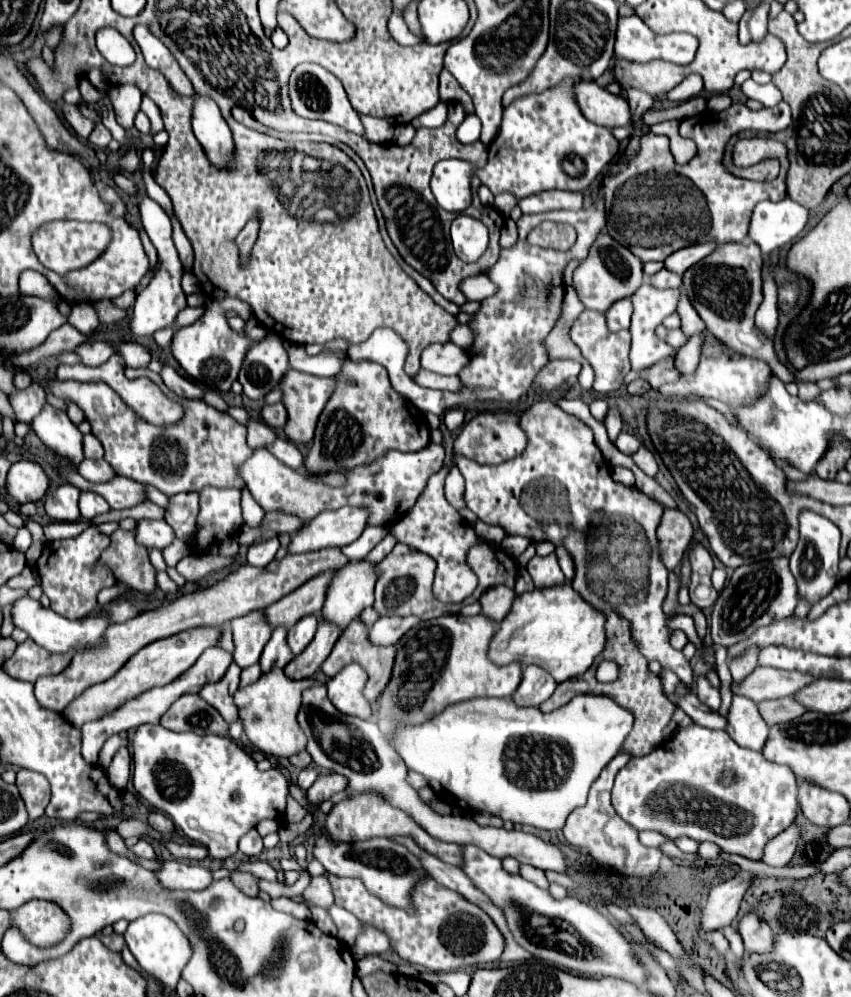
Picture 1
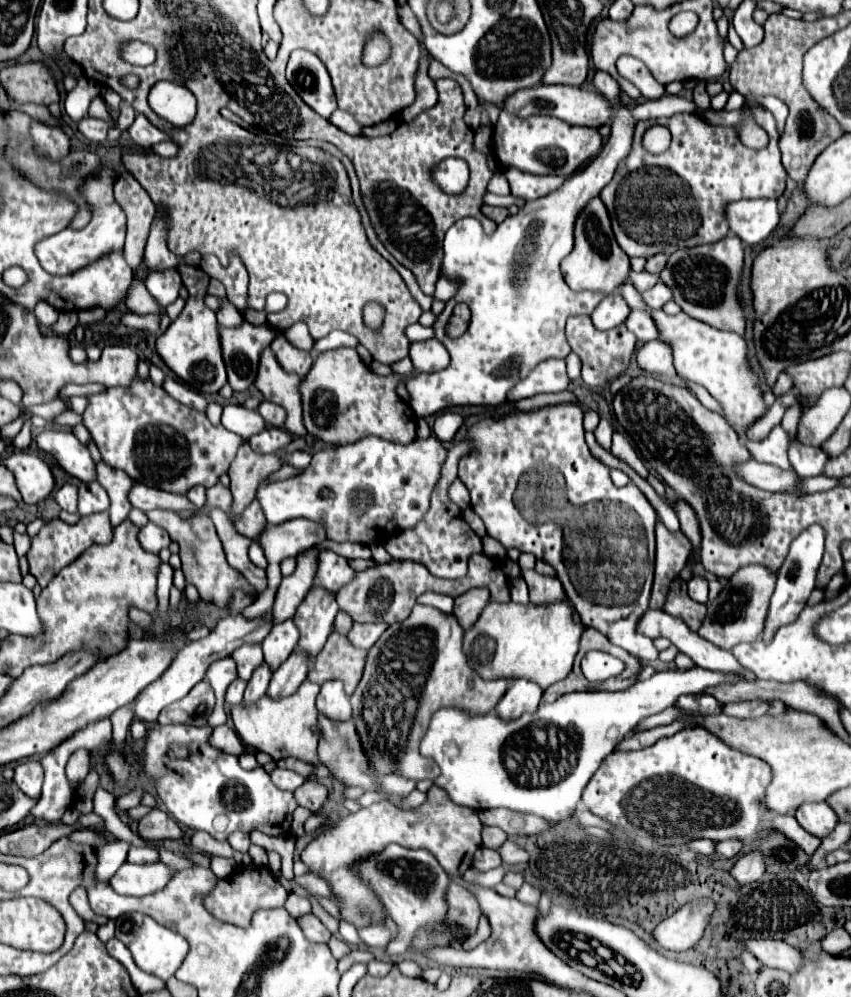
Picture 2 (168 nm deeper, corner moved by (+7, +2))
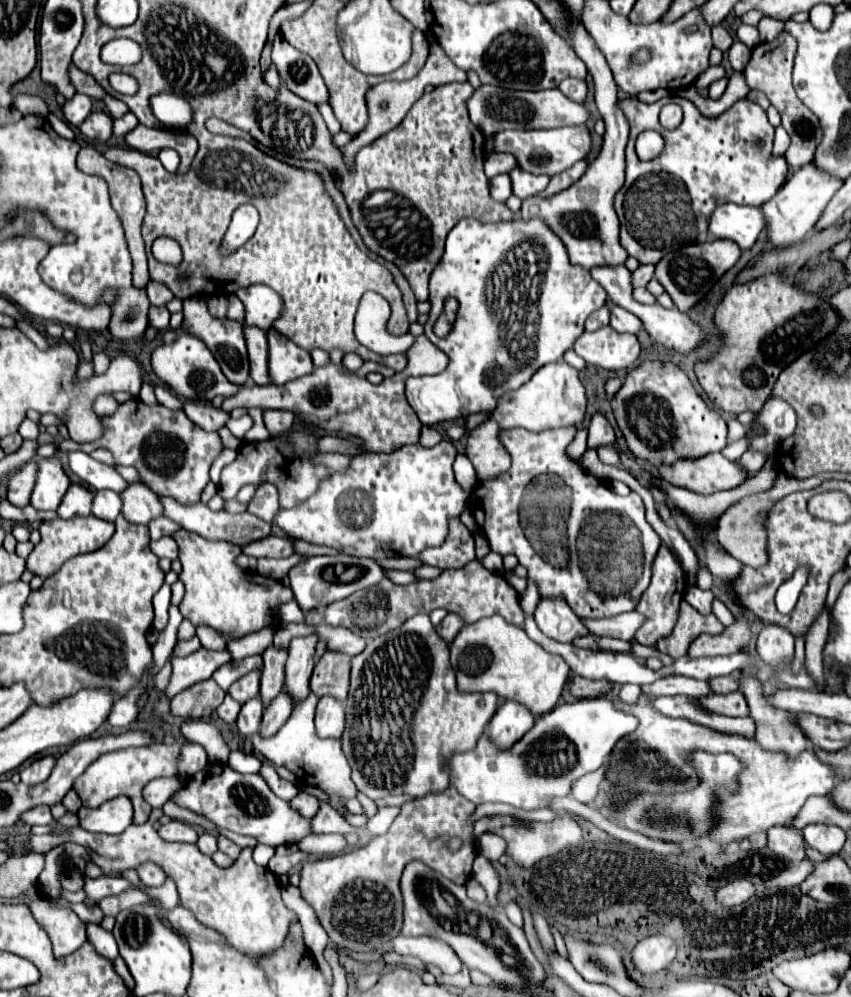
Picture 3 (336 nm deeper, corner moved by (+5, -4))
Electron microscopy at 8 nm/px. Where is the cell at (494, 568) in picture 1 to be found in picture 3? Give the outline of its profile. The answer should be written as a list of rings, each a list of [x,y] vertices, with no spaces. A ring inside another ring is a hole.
[[[479,560],[469,562],[459,570],[445,570],[435,580],[419,580],[409,586],[397,586],[391,580],[383,580],[371,588],[359,590],[349,598],[333,602],[325,608],[325,622],[331,626],[343,626],[363,638],[377,638],[387,634],[393,628],[399,628],[415,614],[429,614],[435,608],[445,608],[461,616],[465,624],[473,624],[485,616],[499,614],[509,624],[523,626],[525,614],[519,606],[519,594],[515,588],[501,576],[483,568]]]

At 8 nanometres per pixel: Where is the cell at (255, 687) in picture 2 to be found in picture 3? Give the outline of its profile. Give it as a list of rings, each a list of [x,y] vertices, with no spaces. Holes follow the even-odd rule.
[[[259,696],[241,706],[241,712],[237,718],[237,728],[243,736],[251,736],[251,734],[259,732],[261,712],[263,712],[263,704],[259,702]]]

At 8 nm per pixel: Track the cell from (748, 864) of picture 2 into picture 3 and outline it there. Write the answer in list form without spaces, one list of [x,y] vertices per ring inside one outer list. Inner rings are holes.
[[[739,878],[739,880],[729,882],[723,888],[719,888],[715,892],[715,900],[717,900],[717,904],[721,904],[725,908],[733,908],[739,904],[745,904],[753,894],[755,894],[755,886],[743,878]]]

